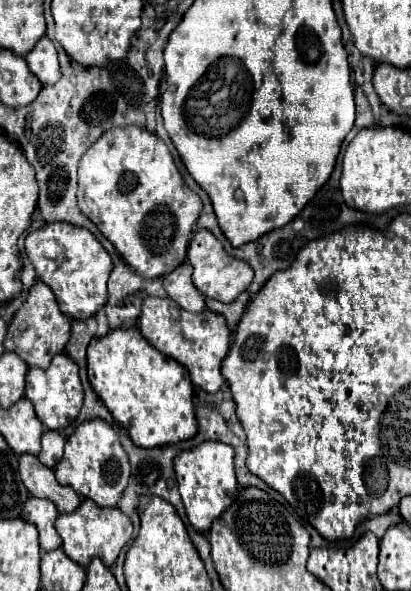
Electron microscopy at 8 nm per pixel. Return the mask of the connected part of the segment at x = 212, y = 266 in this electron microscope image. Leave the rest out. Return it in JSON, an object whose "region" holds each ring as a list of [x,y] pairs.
{"region":[[[196,230],[190,244],[188,244],[188,262],[192,264],[194,272],[192,272],[192,280],[196,284],[196,288],[210,298],[216,298],[220,302],[234,302],[252,282],[254,278],[254,270],[248,266],[248,262],[238,260],[238,258],[230,258],[222,244],[214,238],[212,232],[208,230]]]}

